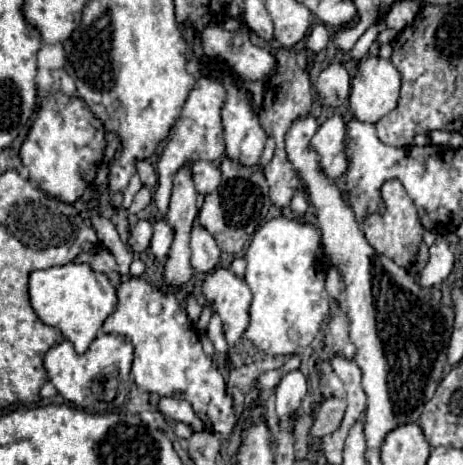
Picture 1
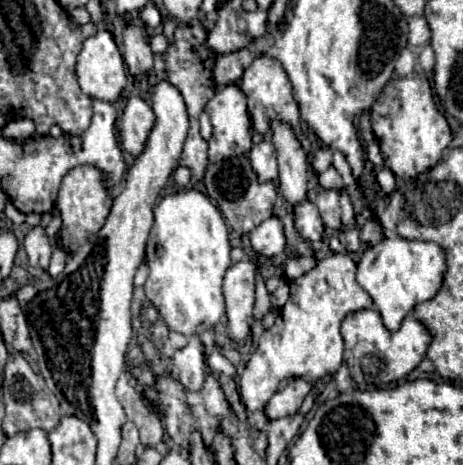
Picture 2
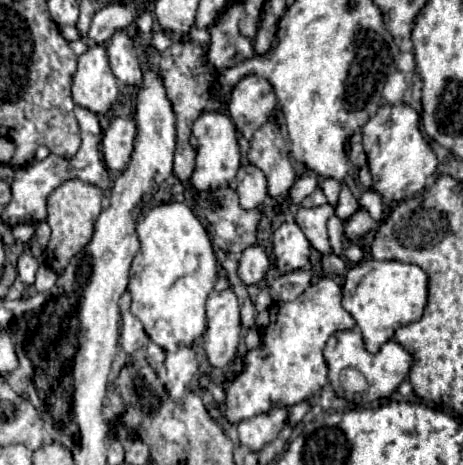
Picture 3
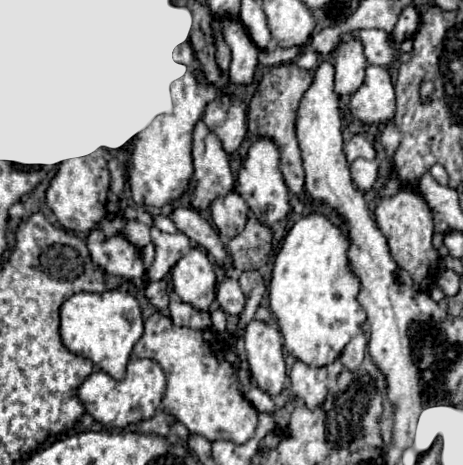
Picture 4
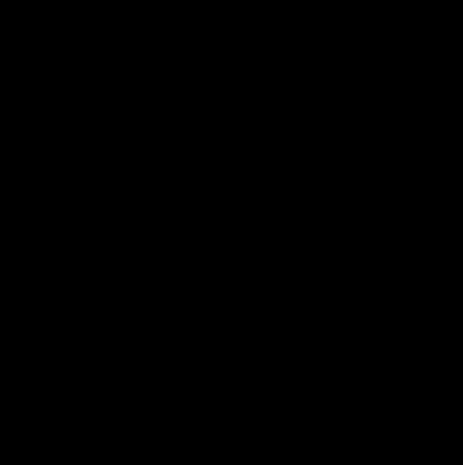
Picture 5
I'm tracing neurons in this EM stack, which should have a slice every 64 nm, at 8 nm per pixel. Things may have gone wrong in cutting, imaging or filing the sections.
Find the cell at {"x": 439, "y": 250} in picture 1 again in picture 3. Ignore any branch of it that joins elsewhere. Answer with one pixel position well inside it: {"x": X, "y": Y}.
{"x": 28, "y": 267}

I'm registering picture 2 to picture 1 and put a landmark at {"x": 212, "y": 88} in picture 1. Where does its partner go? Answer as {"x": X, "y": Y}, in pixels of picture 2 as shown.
{"x": 260, "y": 67}

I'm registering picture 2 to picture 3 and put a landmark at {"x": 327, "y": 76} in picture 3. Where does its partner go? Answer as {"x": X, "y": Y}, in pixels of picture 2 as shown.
{"x": 337, "y": 54}

